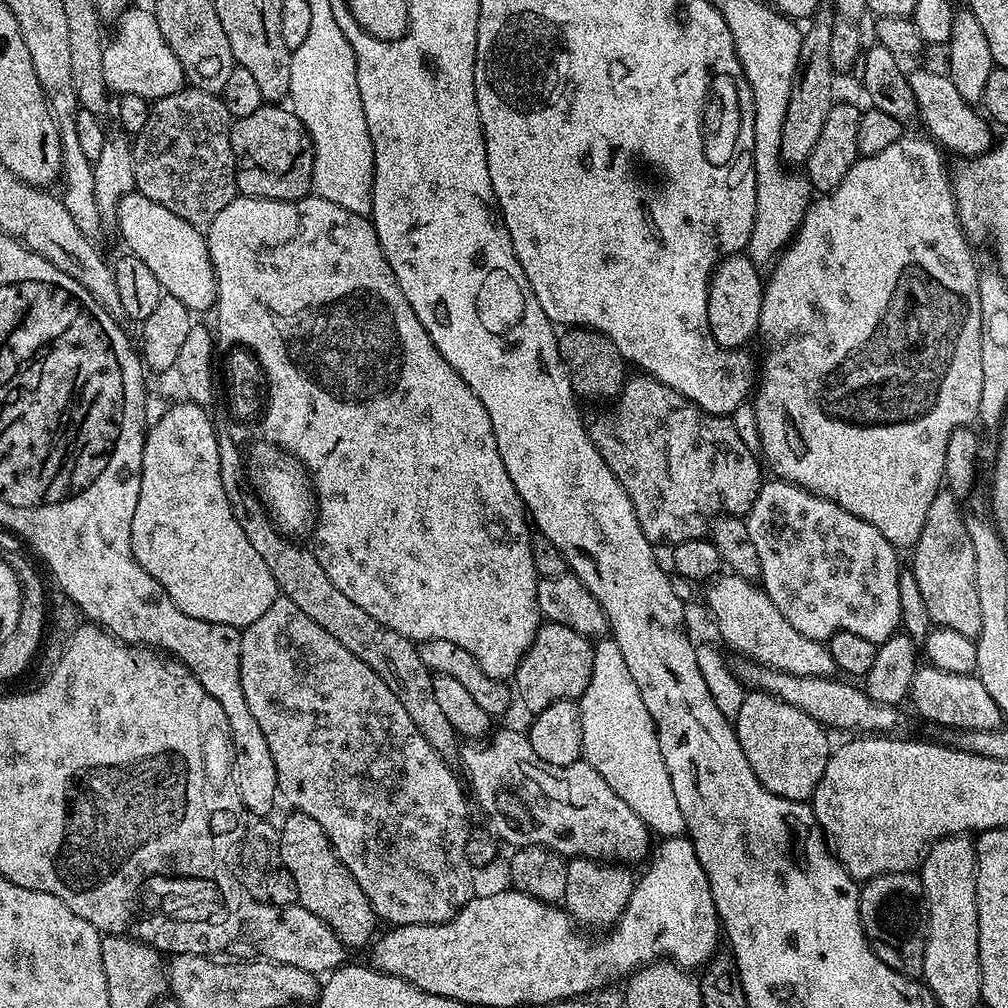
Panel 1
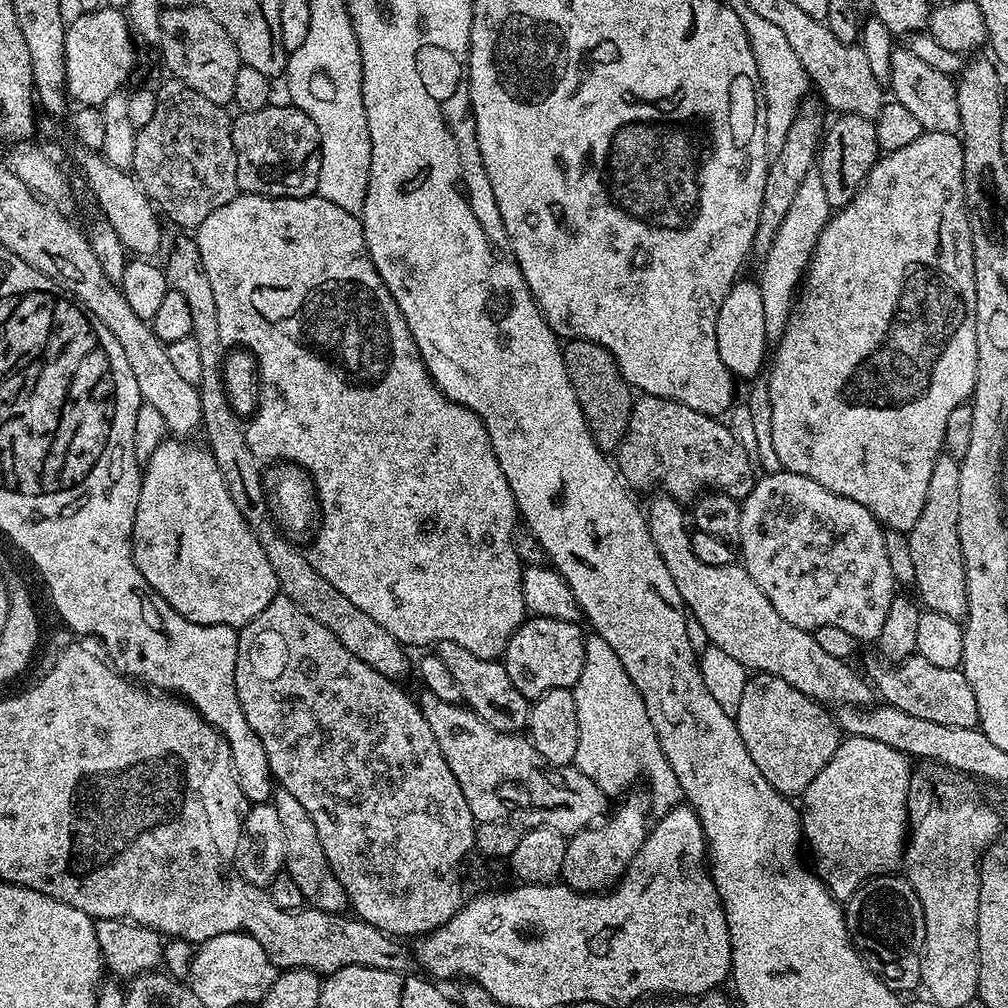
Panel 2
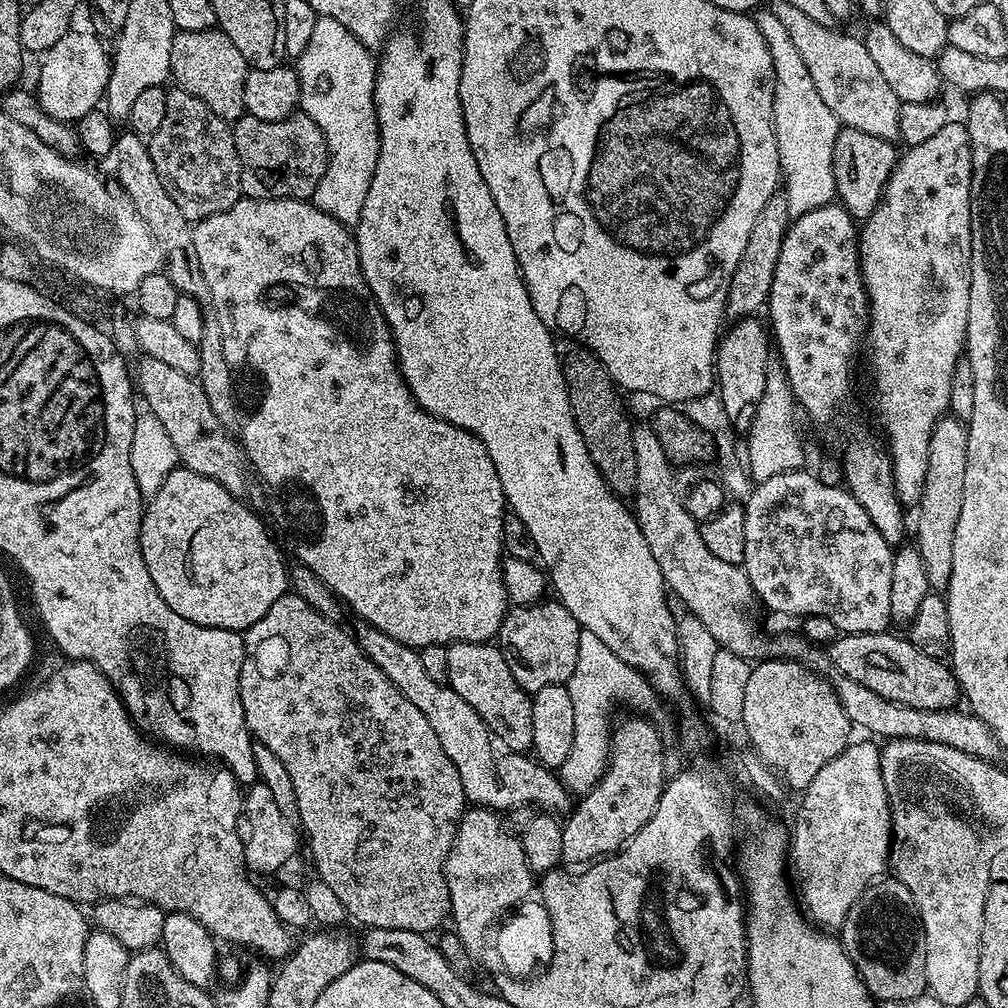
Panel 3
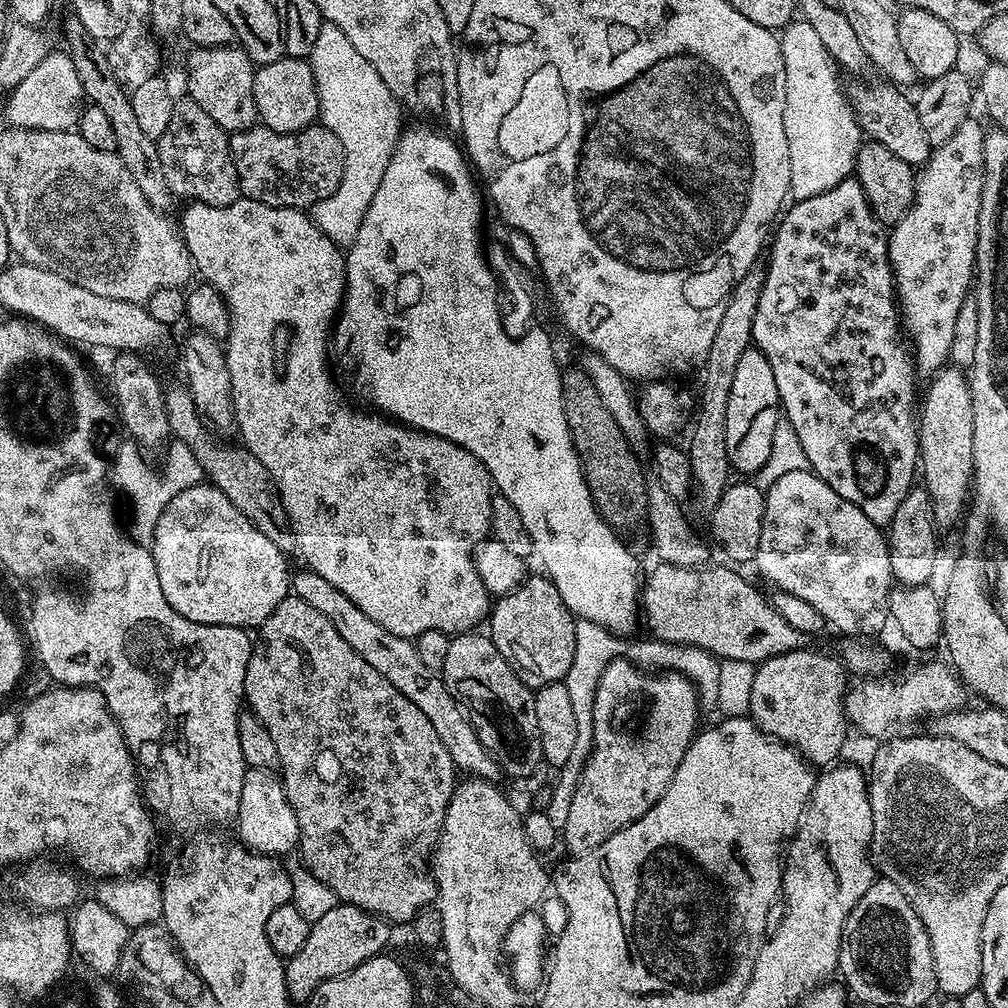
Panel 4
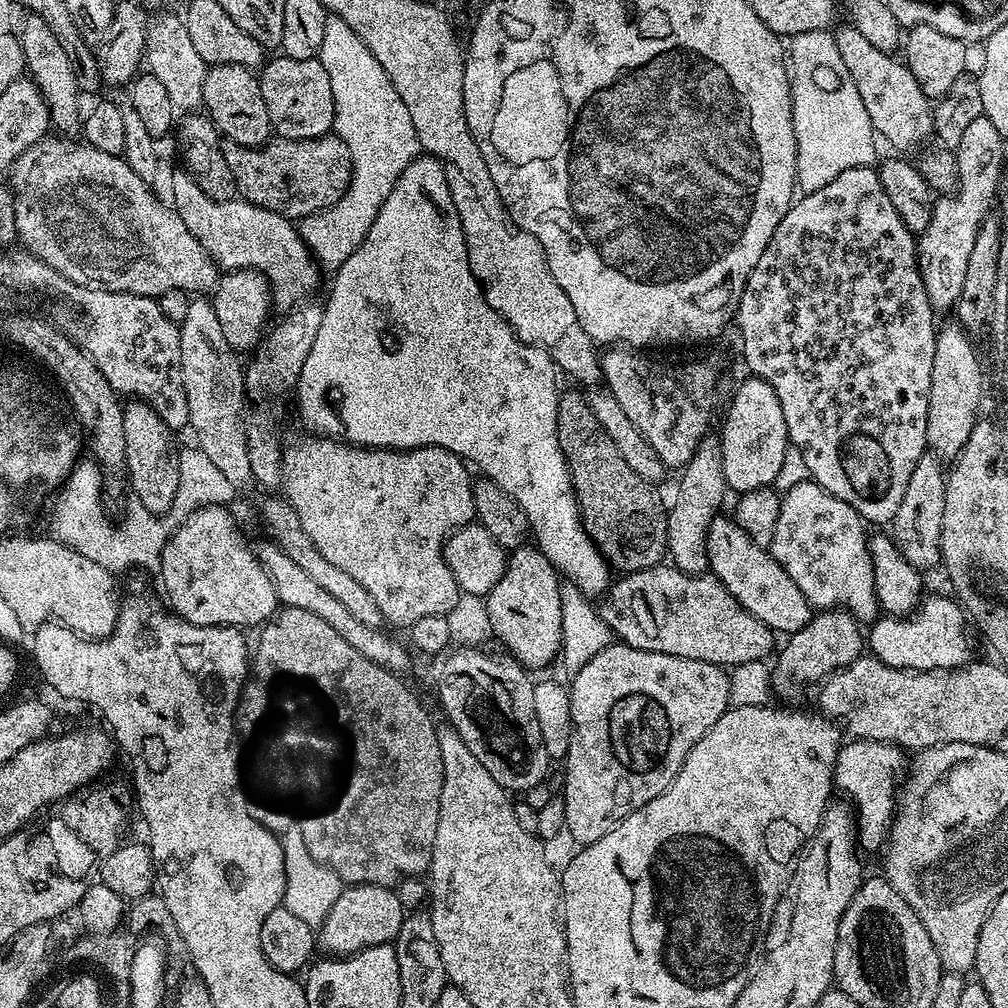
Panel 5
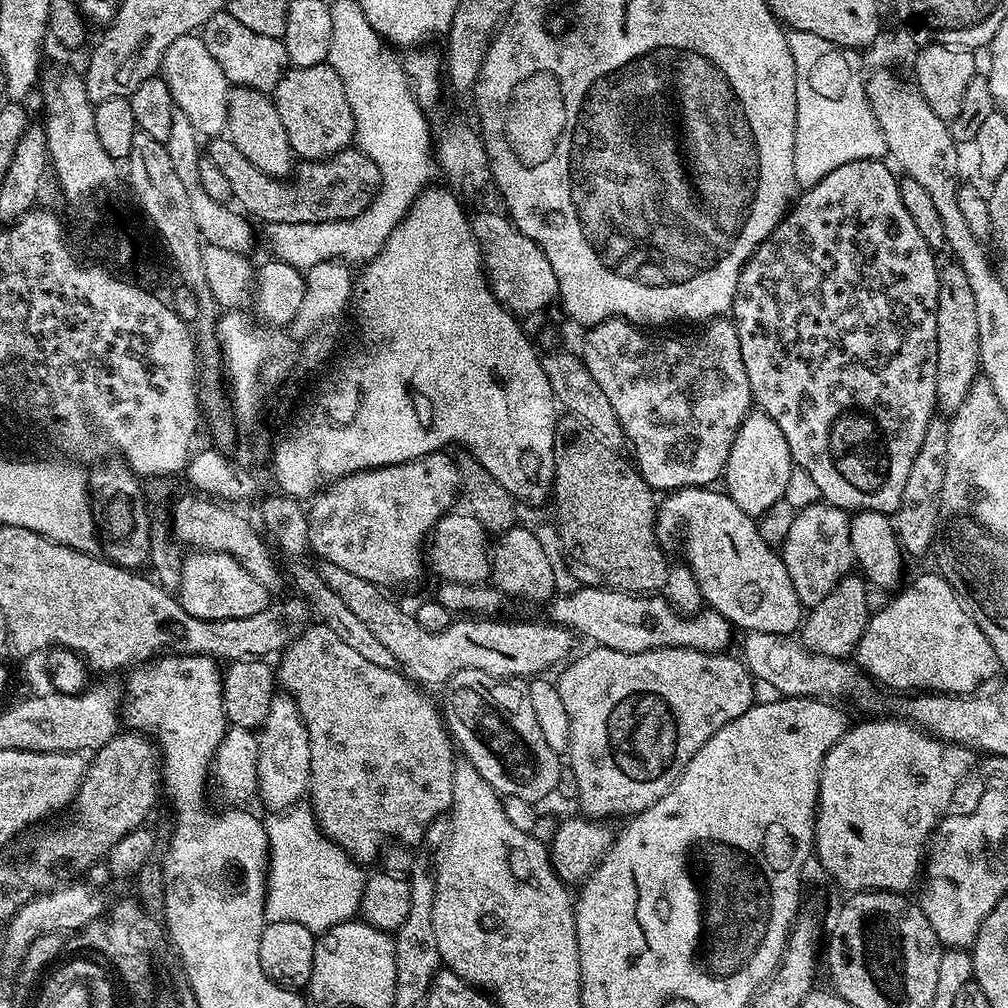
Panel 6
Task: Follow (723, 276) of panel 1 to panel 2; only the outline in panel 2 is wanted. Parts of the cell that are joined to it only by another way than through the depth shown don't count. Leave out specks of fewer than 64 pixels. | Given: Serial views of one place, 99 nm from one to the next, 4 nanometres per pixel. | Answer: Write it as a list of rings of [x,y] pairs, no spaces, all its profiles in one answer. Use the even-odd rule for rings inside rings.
[[[737,279],[732,289],[726,294],[722,306],[718,310],[716,337],[718,338],[718,354],[722,354],[722,362],[731,370],[733,377],[741,381],[751,381],[766,364],[766,353],[770,345],[766,338],[766,313],[762,311],[762,294],[759,283],[755,279]]]

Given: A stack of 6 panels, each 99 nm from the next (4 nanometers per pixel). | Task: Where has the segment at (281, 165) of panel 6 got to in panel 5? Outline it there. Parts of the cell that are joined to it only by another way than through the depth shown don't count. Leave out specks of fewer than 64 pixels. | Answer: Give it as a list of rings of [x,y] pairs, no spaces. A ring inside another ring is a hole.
[[[214,64],[208,68],[202,82],[202,108],[216,131],[224,140],[232,140],[247,148],[258,148],[268,143],[274,129],[266,101],[262,99],[260,77],[253,69],[233,64]]]

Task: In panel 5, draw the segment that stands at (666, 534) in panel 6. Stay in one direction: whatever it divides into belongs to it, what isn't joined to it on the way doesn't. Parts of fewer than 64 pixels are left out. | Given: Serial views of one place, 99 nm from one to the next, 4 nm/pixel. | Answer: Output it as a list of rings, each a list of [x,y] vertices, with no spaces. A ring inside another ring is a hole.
[[[724,514],[716,515],[708,531],[708,566],[711,575],[716,576],[734,594],[734,598],[743,608],[750,610],[754,618],[758,618],[765,626],[771,628],[773,633],[791,634],[802,630],[812,620],[814,609],[812,604],[794,586],[790,574],[778,566],[778,562],[772,557],[768,548],[758,546],[742,530],[742,526],[736,524],[735,519],[724,517]]]

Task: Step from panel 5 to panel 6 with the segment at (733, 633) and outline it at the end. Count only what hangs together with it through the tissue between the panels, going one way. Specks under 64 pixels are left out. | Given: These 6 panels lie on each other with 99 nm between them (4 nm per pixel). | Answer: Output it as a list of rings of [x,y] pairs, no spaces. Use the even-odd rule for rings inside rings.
[[[577,587],[574,592],[553,595],[547,601],[547,619],[571,628],[593,645],[619,652],[649,652],[655,648],[693,648],[699,652],[722,652],[732,640],[734,626],[722,614],[701,610],[685,614],[660,594],[619,592],[613,588]]]

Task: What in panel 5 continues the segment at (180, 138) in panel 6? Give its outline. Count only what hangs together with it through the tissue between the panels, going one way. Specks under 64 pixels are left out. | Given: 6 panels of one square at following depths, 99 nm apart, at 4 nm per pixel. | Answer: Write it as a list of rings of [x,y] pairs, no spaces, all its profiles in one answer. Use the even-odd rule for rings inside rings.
[[[177,170],[172,176],[170,204],[178,218],[186,222],[186,230],[206,249],[213,264],[224,270],[249,268],[261,272],[272,285],[272,299],[277,309],[295,308],[307,301],[311,297],[308,295],[319,286],[322,269],[300,237],[299,227],[287,216],[265,208],[252,208],[252,216],[244,216],[245,201],[210,198],[183,170]]]

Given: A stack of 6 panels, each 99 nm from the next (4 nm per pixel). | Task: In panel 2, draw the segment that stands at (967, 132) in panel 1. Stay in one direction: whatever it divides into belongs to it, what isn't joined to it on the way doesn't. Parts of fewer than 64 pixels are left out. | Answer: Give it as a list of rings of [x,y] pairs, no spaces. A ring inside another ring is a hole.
[[[907,46],[897,47],[893,51],[890,92],[899,104],[906,106],[906,110],[914,114],[914,118],[918,118],[923,131],[959,133],[960,115],[953,77],[942,74],[942,70],[934,70],[930,62],[922,62],[922,58],[917,58]]]

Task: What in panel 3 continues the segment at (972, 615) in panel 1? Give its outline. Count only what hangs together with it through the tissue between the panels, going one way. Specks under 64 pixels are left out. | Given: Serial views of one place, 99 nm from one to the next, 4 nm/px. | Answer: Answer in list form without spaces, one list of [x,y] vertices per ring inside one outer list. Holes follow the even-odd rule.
[[[951,414],[941,416],[930,434],[926,482],[920,495],[916,512],[916,549],[922,554],[922,566],[926,566],[929,589],[947,589],[950,570],[954,566],[954,526],[962,511],[962,489],[966,479],[966,442],[968,430],[965,421]]]

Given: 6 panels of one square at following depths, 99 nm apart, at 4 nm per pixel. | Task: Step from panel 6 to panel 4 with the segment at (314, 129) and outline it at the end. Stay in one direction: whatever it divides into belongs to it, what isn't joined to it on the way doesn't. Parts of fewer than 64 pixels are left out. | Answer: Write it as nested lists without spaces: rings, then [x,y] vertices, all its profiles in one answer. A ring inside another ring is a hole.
[[[286,54],[278,62],[259,65],[254,74],[254,106],[259,123],[275,132],[300,132],[317,123],[320,103],[311,63]]]

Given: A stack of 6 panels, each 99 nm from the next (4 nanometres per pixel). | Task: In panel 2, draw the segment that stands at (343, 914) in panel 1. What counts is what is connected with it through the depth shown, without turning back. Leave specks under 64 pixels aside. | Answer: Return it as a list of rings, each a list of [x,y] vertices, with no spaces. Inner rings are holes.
[[[285,788],[275,789],[274,803],[285,835],[284,872],[294,878],[298,890],[302,890],[307,907],[333,914],[343,913],[349,907],[348,895],[346,890],[342,890],[342,882],[334,878],[332,867],[326,862],[326,854],[322,854],[322,842],[318,842],[318,829],[314,827],[310,814],[306,814],[298,798],[294,798],[294,794]]]

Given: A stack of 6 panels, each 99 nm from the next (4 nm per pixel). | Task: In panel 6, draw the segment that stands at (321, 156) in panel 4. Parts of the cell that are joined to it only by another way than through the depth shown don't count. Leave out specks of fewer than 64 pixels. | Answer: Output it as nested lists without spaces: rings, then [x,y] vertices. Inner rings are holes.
[[[212,138],[207,141],[207,144],[207,159],[212,161],[212,164],[222,172],[226,182],[230,184],[232,200],[241,209],[244,207],[243,211],[253,221],[264,220],[265,225],[278,222],[334,222],[352,218],[363,210],[379,188],[378,168],[374,166],[374,162],[370,162],[365,152],[355,146],[344,148],[341,152],[326,156],[322,160],[306,160],[297,163],[294,168],[296,180],[292,180],[293,178],[277,178],[262,174],[256,166],[250,166],[250,162],[246,162],[246,158],[242,158],[242,154],[238,154],[238,150],[226,138]]]

